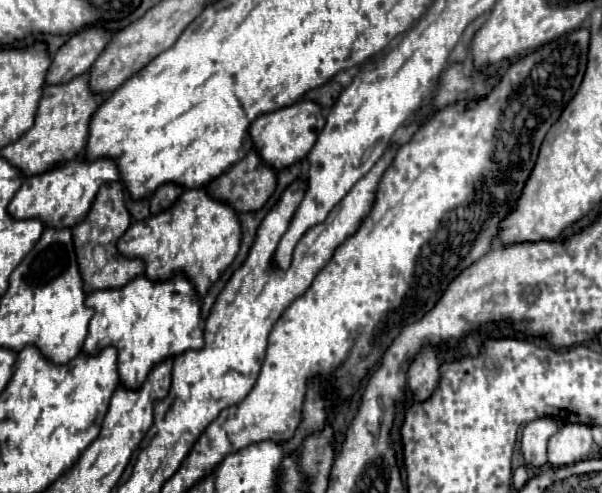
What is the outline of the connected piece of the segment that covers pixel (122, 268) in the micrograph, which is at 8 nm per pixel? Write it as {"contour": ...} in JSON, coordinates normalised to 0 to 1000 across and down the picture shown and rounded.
{"contour":[[[181,369],[171,373],[158,398],[158,410],[141,438],[138,450],[131,450],[118,471],[121,471],[121,499],[125,499],[125,519],[131,535],[131,552],[138,564],[138,588],[141,596],[151,596],[158,588],[178,588],[178,584],[204,584],[218,564],[228,564],[238,556],[241,540],[234,527],[214,527],[194,511],[194,487],[208,475],[214,462],[218,442],[208,422],[208,402],[204,402],[204,377],[201,369]]]}

